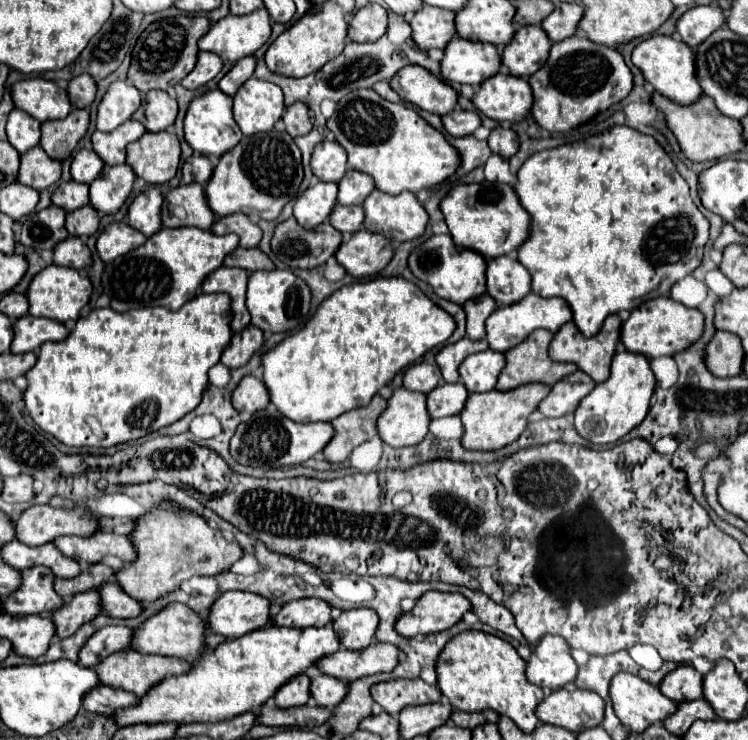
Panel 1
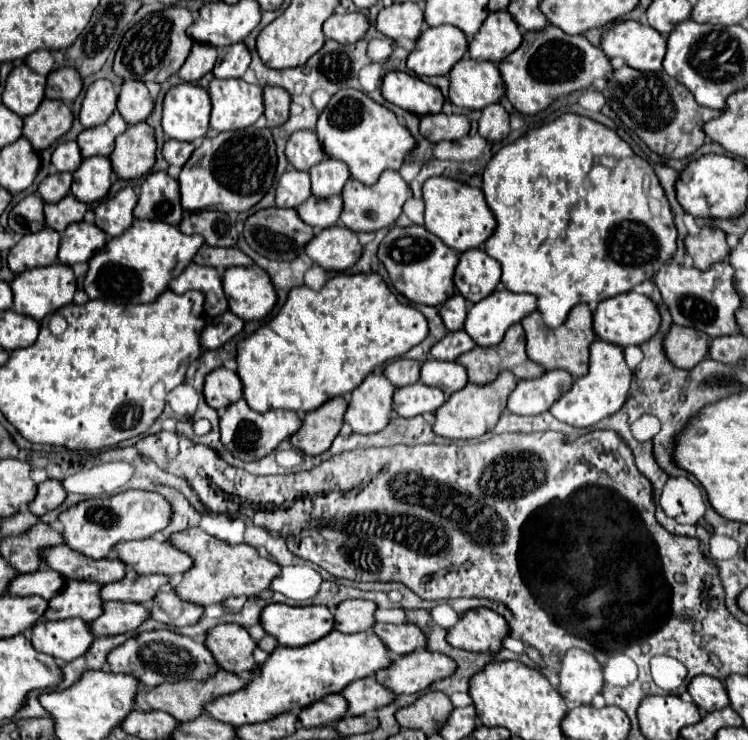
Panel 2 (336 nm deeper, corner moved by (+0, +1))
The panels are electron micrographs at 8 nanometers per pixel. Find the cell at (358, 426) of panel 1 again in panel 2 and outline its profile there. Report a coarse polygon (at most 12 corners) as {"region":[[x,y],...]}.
{"region":[[346,399],[308,411],[288,441],[320,455],[344,425]]}

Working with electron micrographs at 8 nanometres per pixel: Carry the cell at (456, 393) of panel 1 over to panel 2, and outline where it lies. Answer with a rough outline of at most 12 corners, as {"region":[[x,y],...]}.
{"region":[[420,381],[394,391],[400,417],[434,413],[446,395]]}

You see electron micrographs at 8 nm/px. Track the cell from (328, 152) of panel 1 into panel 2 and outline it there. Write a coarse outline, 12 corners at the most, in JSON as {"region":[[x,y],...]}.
{"region":[[294,131],[284,155],[300,171],[326,157],[316,133]]}

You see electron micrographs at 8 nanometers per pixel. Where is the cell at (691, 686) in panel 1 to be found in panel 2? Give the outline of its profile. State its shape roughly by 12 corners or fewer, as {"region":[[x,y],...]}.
{"region":[[694,677],[688,693],[702,713],[730,705],[724,683]]}

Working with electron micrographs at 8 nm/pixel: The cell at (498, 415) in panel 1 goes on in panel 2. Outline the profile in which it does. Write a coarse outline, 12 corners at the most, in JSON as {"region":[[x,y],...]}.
{"region":[[510,371],[466,385],[434,413],[434,433],[472,439],[490,431],[516,385]]}

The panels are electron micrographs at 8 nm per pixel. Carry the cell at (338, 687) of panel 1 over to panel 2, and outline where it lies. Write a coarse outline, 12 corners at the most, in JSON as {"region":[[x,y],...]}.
{"region":[[376,677],[352,683],[342,695],[352,715],[394,703],[396,695]]}

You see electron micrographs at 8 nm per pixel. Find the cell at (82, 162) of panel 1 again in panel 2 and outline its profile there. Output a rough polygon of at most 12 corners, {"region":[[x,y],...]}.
{"region":[[76,141],[60,143],[52,153],[56,171],[74,173],[82,157]]}

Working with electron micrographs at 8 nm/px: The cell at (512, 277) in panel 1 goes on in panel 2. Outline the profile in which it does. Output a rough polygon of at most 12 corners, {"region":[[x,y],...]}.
{"region":[[484,249],[458,255],[454,287],[478,303],[500,283],[500,265]]}

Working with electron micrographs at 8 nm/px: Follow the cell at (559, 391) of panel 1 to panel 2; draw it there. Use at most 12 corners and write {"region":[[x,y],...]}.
{"region":[[564,369],[518,381],[506,409],[544,413],[574,381]]}

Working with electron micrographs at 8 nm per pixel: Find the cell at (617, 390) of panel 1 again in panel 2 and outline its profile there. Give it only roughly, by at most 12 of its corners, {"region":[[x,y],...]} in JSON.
{"region":[[596,339],[584,377],[550,407],[572,427],[594,425],[628,399],[622,347]]}

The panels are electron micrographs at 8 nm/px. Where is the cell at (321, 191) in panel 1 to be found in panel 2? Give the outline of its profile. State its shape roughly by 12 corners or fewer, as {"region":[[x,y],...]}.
{"region":[[286,169],[276,207],[298,207],[312,195],[310,175]]}

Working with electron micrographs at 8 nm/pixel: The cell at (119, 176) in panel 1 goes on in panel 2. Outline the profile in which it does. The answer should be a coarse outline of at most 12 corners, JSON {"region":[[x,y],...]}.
{"region":[[88,157],[74,171],[72,193],[82,203],[108,195],[108,157]]}

